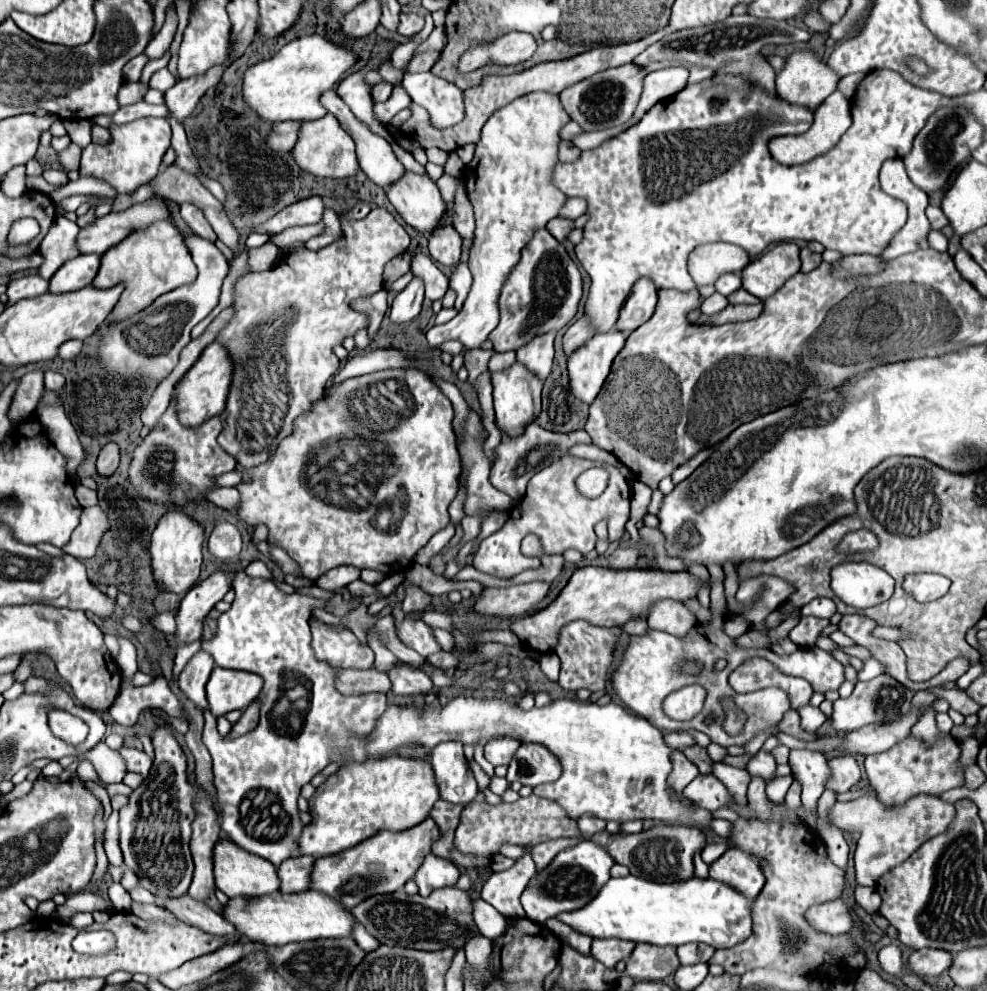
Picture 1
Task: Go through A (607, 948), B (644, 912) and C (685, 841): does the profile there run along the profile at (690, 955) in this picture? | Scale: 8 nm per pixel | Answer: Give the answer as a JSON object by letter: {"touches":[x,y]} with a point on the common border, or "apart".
{"A":"apart","B":{"touches":[698,943]},"C":"apart"}

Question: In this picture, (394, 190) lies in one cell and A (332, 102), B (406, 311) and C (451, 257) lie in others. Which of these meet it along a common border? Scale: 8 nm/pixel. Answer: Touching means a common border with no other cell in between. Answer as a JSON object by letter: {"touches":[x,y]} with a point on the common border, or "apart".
{"A":{"touches":[395,181]},"B":"apart","C":{"touches":[435,230]}}

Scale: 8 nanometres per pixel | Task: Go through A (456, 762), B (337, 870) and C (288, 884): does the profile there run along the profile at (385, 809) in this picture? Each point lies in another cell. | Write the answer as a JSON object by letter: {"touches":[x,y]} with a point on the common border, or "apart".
{"A":{"touches":[435,778]},"B":{"touches":[371,836]},"C":{"touches":[309,854]}}

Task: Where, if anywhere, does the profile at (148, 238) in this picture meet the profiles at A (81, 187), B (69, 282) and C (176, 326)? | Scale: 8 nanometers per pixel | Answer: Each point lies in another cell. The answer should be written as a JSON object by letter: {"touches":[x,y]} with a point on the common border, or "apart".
{"A":"apart","B":{"touches":[98,270]},"C":{"touches":[170,290]}}

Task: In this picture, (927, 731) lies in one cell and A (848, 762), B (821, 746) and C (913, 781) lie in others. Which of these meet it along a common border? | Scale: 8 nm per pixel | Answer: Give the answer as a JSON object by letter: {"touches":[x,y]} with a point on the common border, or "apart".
{"A":"apart","B":{"touches":[913,725]},"C":{"touches":[924,742]}}

